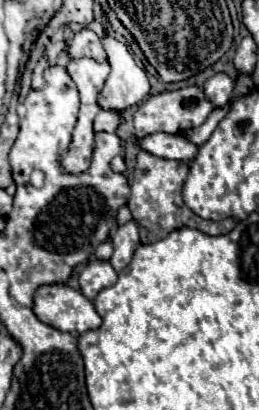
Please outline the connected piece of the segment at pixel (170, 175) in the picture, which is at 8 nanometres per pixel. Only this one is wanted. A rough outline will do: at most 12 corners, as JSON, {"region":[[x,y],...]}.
{"region":[[139,150],[127,204],[143,244],[235,228],[185,206],[189,162]]}

